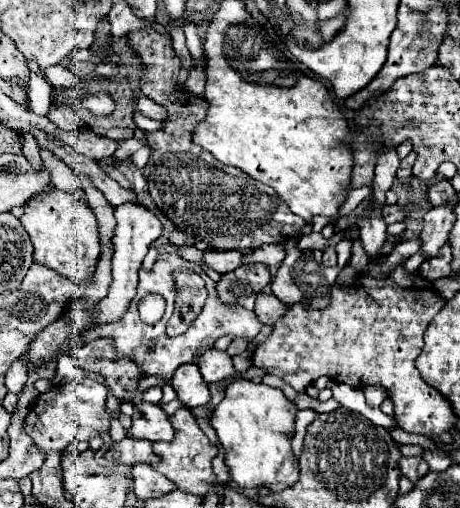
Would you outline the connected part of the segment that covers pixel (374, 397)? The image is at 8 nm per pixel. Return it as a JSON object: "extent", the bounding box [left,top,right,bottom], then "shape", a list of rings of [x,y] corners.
{"extent":[363,386,387,406],"shape":[[[365,386],[363,392],[365,392],[365,400],[369,406],[381,406],[381,402],[387,398],[383,386]]]}

